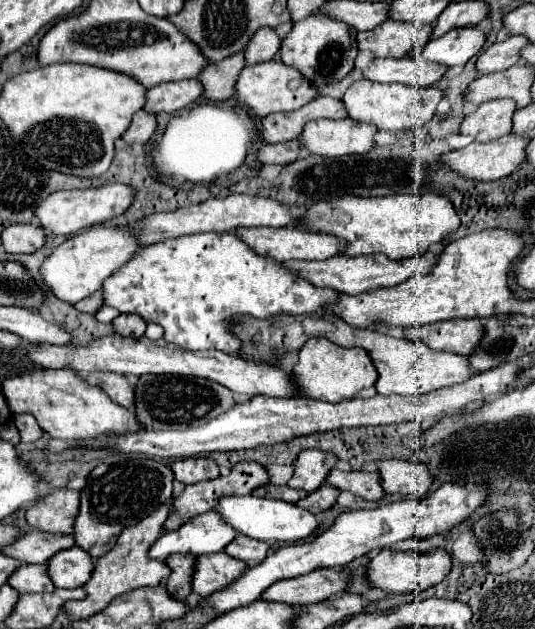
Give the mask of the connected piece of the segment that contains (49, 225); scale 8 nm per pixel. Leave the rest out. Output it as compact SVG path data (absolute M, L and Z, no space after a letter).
M110 183L104 187L78 189L78 191L58 191L58 193L52 193L40 205L36 205L34 213L48 233L70 235L70 233L88 229L92 225L100 225L104 221L110 221L110 219L122 215L132 205L134 197L136 197L136 189L130 185L124 185L124 183Z

